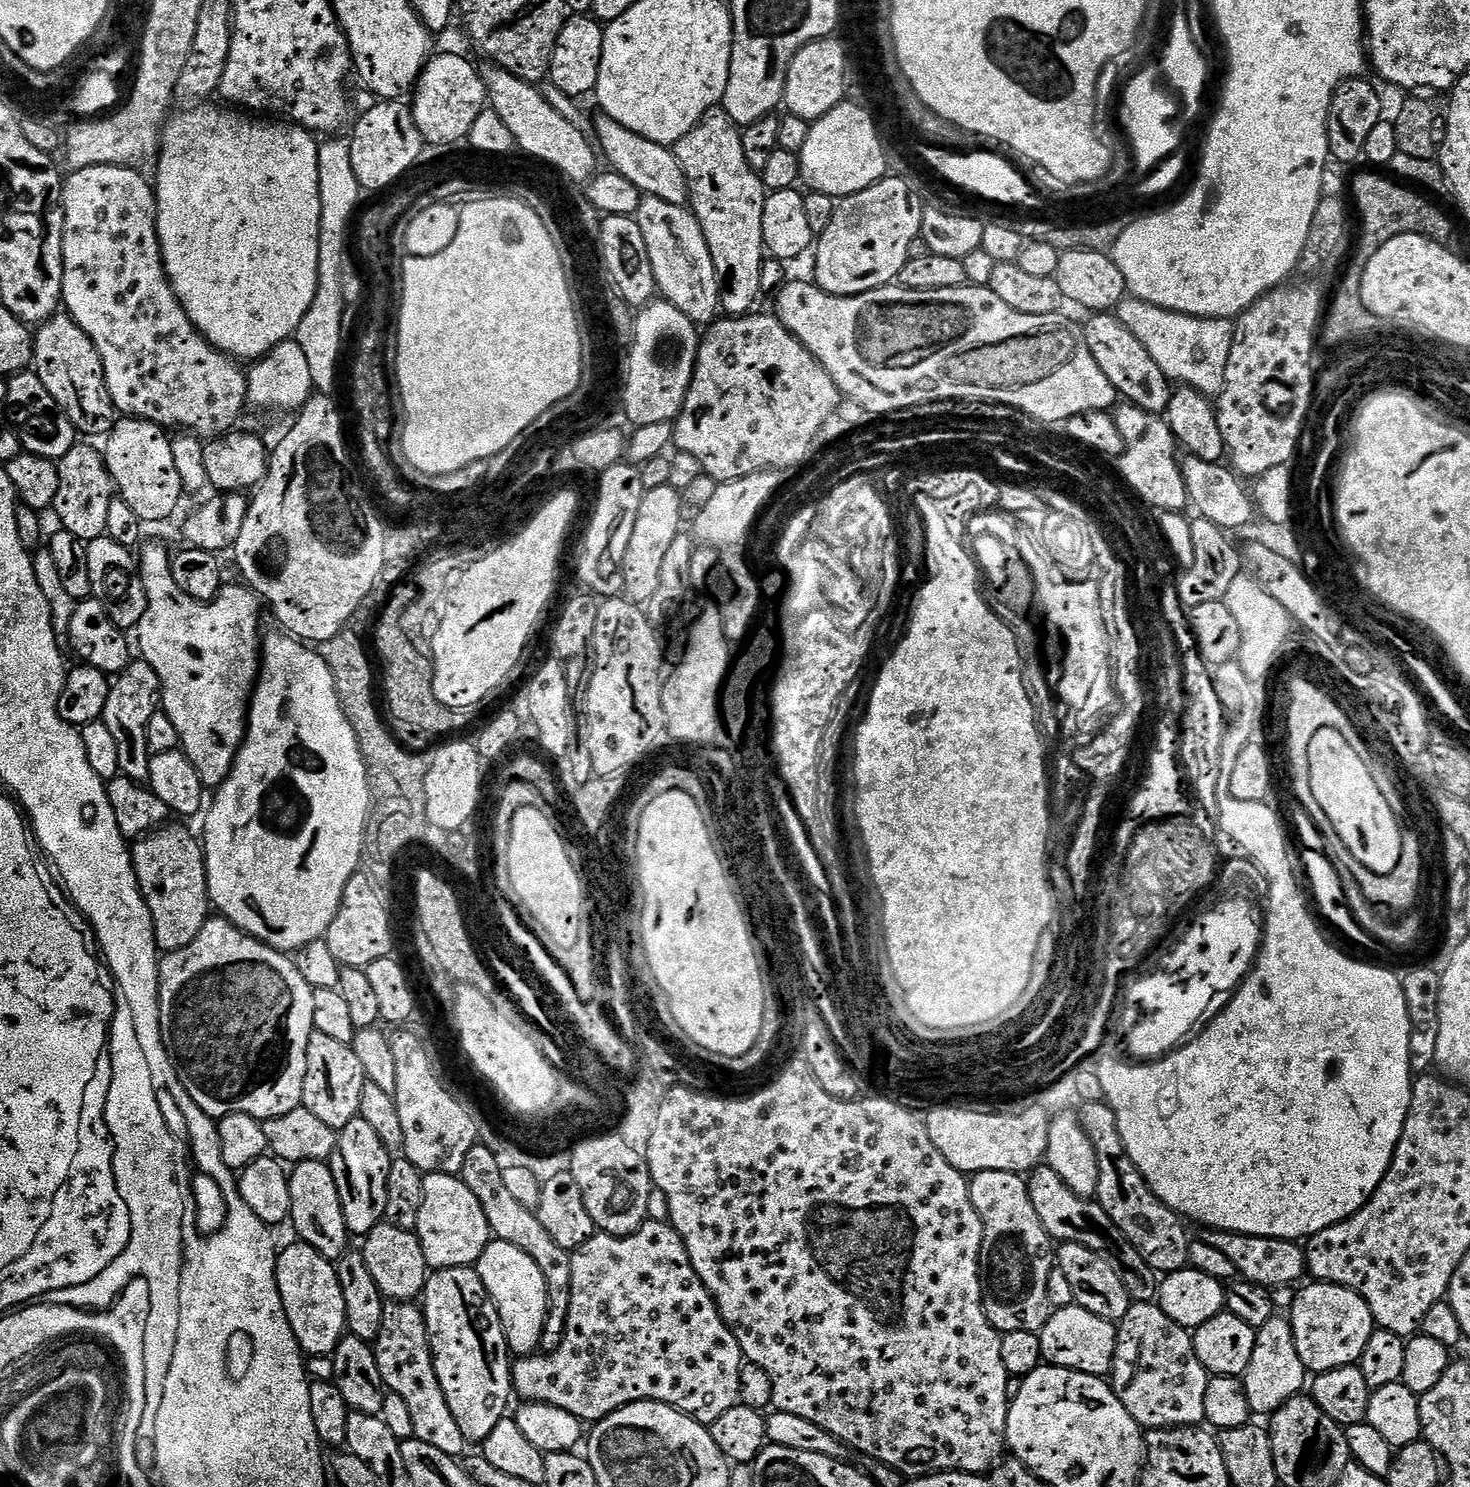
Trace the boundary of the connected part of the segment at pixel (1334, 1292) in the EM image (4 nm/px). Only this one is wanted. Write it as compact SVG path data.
M1305 1283L1296 1293L1290 1319L1294 1342L1298 1346L1298 1358L1302 1358L1305 1369L1312 1374L1356 1364L1374 1330L1370 1306L1366 1306L1357 1292L1337 1284Z

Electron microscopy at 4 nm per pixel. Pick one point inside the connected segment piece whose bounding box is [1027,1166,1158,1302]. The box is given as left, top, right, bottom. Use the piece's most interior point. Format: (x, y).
(1067, 1217)

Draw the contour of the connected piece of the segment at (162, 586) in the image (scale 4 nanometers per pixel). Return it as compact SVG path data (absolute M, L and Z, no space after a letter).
M156 540L150 541L145 548L144 546L145 544L138 552L140 577L146 590L146 614L138 629L139 655L146 662L150 662L150 666L154 666L154 674L158 674L162 711L174 724L179 747L186 754L186 758L194 762L194 770L198 770L205 789L215 790L228 776L232 763L236 760L236 752L244 740L252 689L255 688L260 674L261 605L256 593L239 583L225 583L213 600L190 598L190 594L178 590L174 582L170 552Z

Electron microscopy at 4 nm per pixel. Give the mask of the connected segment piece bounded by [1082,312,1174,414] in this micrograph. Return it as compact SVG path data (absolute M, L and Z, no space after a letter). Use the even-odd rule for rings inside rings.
M1098 312L1087 318L1089 320L1083 321L1082 324L1086 346L1090 346L1090 354L1094 354L1094 362L1102 366L1102 374L1110 378L1117 393L1127 403L1134 404L1137 408L1157 414L1167 413L1174 384L1166 374L1162 374L1158 362L1150 358L1146 346L1142 346L1142 342L1138 342L1138 338L1134 338L1134 334L1126 330L1126 326L1122 326L1119 315Z

